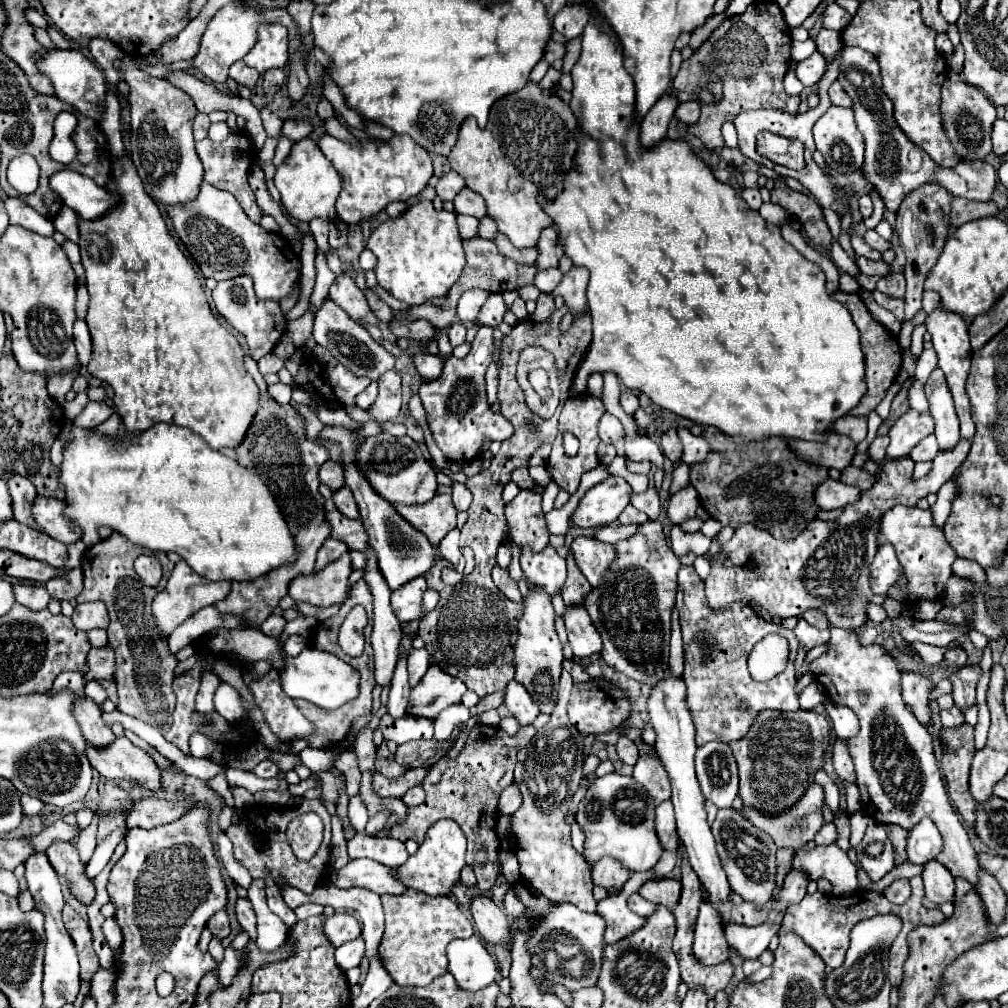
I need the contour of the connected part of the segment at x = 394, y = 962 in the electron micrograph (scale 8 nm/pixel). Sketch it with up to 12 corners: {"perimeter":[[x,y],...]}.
{"perimeter":[[384,895],[380,963],[402,987],[446,973],[472,937],[450,899]]}

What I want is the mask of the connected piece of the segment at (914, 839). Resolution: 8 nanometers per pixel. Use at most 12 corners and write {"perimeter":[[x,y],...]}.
{"perimeter":[[930,819],[910,831],[910,863],[928,863],[942,837]]}

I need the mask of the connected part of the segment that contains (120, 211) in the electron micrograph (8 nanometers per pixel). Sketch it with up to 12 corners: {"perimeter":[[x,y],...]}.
{"perimeter":[[128,155],[80,221],[88,373],[130,433],[238,447],[258,405]]}

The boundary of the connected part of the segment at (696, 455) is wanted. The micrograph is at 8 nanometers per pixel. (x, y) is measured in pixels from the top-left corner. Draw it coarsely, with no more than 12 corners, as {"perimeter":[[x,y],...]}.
{"perimeter":[[678,429],[688,465],[702,463],[708,455],[704,437],[692,435],[688,429]]}

